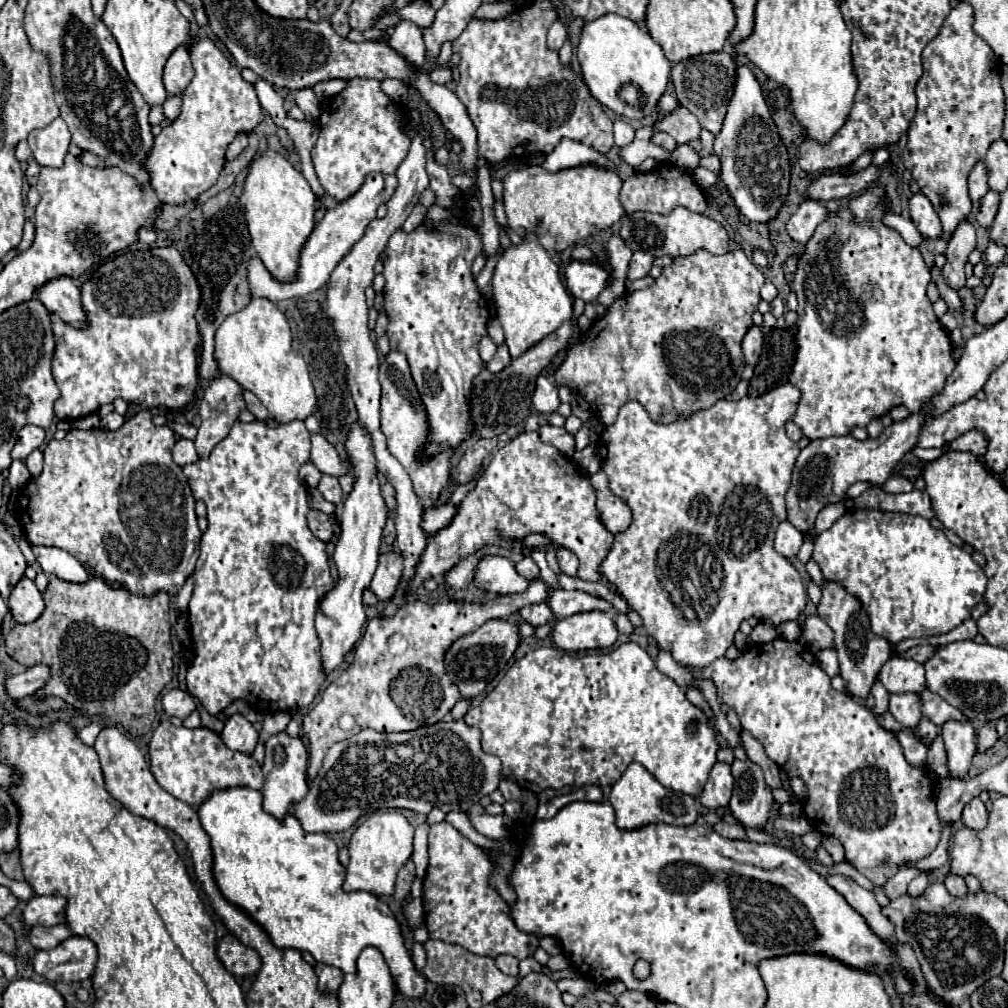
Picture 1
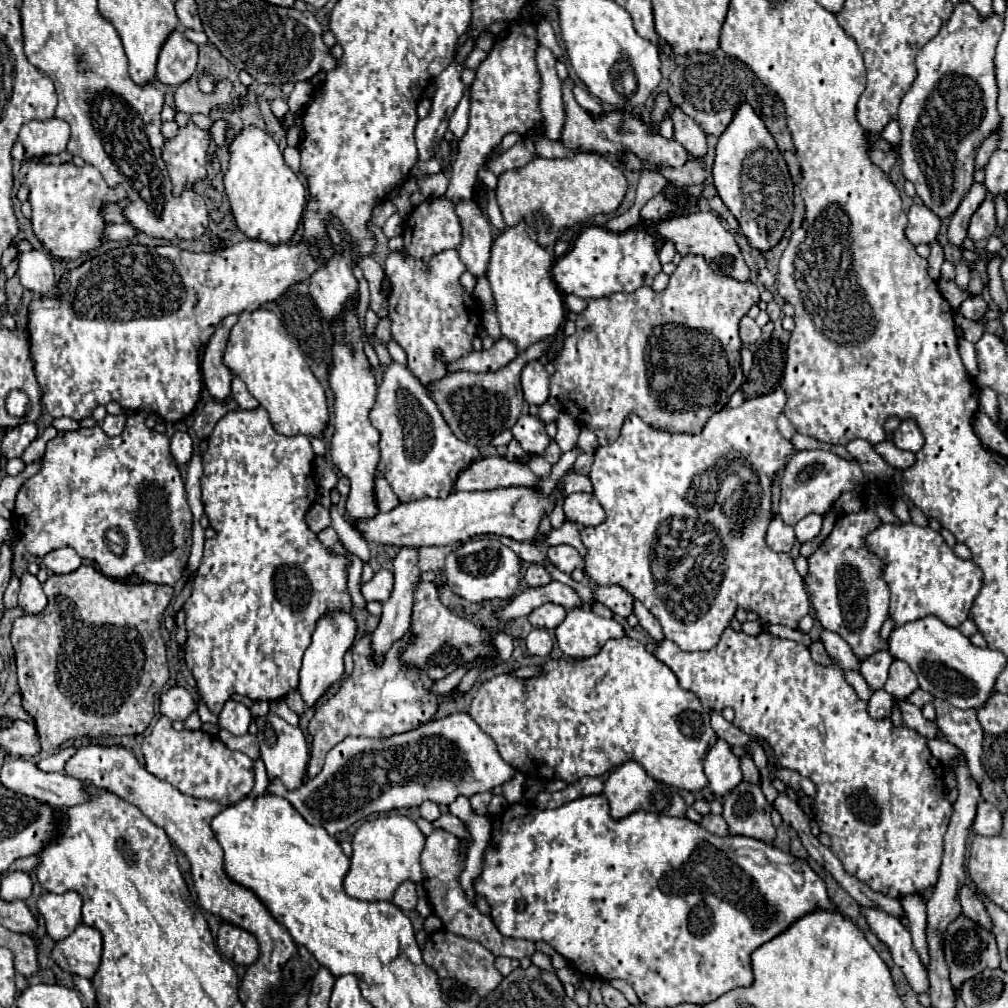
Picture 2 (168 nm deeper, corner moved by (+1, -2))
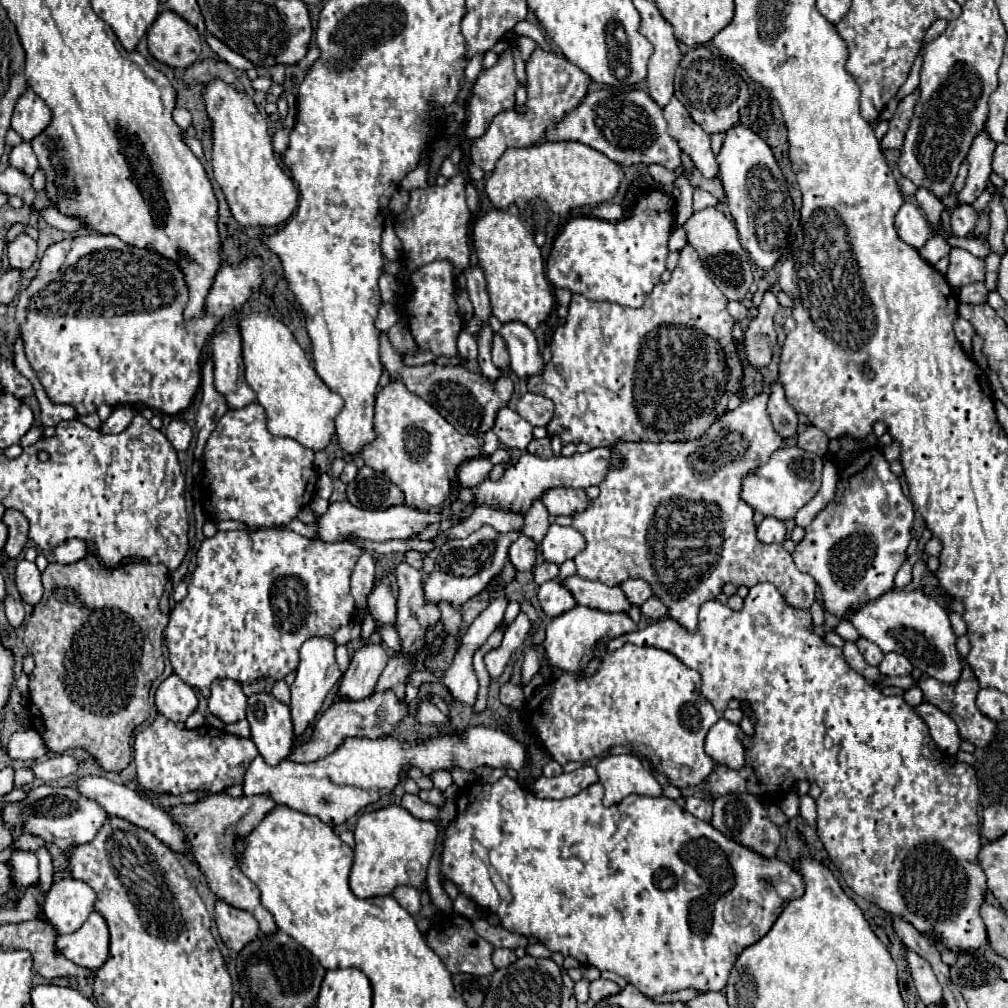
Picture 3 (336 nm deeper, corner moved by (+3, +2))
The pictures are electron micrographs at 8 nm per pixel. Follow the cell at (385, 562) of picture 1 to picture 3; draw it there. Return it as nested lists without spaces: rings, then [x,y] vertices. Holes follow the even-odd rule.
[[[386,580],[376,582],[376,588],[372,590],[372,596],[368,596],[368,608],[374,618],[374,622],[380,622],[384,626],[392,626],[396,620],[396,600],[392,596],[390,584]]]

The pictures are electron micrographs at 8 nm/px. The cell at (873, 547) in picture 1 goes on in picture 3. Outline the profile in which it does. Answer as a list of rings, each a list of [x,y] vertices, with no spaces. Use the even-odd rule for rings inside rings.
[[[904,564],[900,570],[898,570],[898,574],[896,574],[896,586],[898,588],[902,588],[902,586],[906,586],[906,584],[910,584],[912,582],[912,566],[910,564]]]

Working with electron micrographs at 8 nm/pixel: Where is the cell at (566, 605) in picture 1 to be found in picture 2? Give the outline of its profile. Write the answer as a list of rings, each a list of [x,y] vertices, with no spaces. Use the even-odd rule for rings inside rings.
[[[594,586],[592,594],[594,594],[594,602],[604,604],[614,614],[618,614],[622,618],[628,618],[632,614],[634,598],[624,588],[620,588],[620,586]]]

